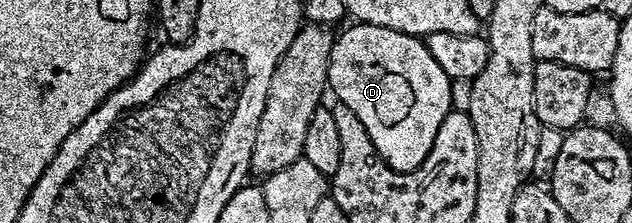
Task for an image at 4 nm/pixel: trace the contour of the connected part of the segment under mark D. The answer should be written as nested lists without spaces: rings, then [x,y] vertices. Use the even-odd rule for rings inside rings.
[[[360,22],[350,23],[345,33],[338,35],[333,41],[331,62],[329,63],[328,87],[337,95],[336,99],[363,122],[363,130],[371,138],[375,150],[381,159],[397,172],[410,172],[420,166],[427,158],[431,146],[435,142],[435,134],[439,134],[439,126],[443,126],[443,118],[454,107],[454,81],[431,58],[431,50],[427,50],[424,39],[409,36],[399,30],[391,30],[387,26],[371,26]]]

